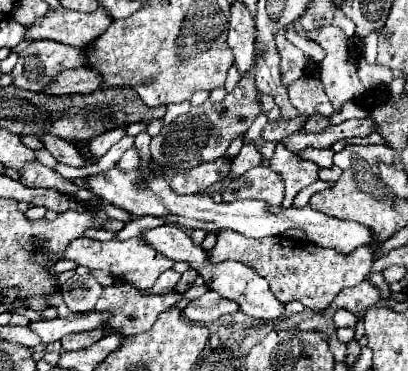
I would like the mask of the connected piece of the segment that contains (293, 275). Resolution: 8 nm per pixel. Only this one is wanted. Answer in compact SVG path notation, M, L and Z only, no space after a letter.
M222 230L218 234L218 242L212 248L210 254L212 262L224 262L224 260L236 260L242 264L248 264L252 270L256 270L258 276L262 276L276 300L280 302L300 302L306 308L320 312L326 308L334 296L350 286L356 286L362 282L374 262L374 250L368 246L356 248L352 254L340 254L336 250L320 248L306 240L292 240L284 236L270 236L264 240L252 240L246 236L240 236L232 230Z

